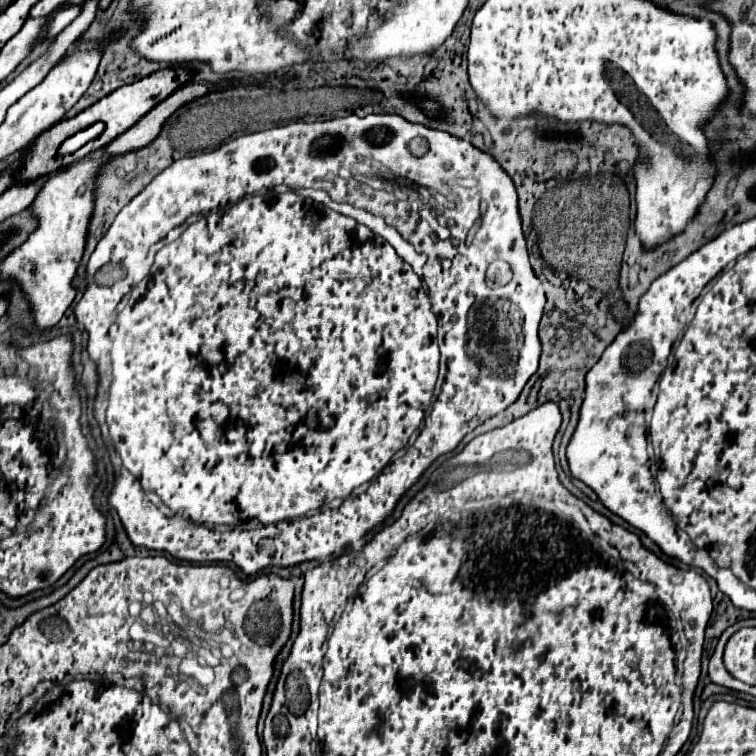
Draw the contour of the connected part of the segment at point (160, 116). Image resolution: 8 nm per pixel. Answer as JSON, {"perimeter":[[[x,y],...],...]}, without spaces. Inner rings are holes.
{"perimeter":[[[187,84],[179,90],[175,90],[171,96],[161,100],[151,112],[147,112],[135,126],[131,126],[127,132],[123,132],[119,138],[115,138],[105,148],[103,156],[107,156],[107,152],[111,152],[111,156],[115,156],[115,152],[129,152],[131,148],[141,148],[143,144],[149,144],[159,134],[163,120],[167,120],[167,116],[171,116],[171,112],[175,112],[175,108],[183,106],[187,100],[203,96],[209,90],[213,90],[213,86],[209,86],[209,84]]]}

